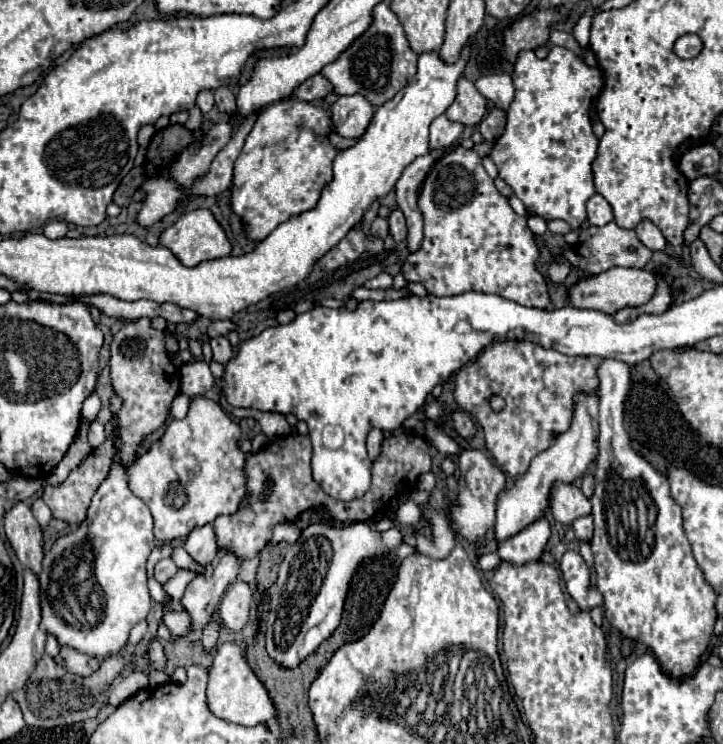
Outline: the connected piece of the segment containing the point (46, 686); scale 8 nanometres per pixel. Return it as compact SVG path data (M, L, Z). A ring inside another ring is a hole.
M44 654L42 660L38 662L36 670L32 672L30 680L26 682L26 686L22 690L14 692L12 698L20 704L20 710L22 710L28 726L56 728L56 726L84 722L98 714L98 710L104 704L104 692L108 690L112 680L120 674L124 664L126 664L126 658L108 656L106 660L102 660L100 668L92 676L82 678L82 676L74 676L74 674L66 672L60 664L56 664L50 656Z

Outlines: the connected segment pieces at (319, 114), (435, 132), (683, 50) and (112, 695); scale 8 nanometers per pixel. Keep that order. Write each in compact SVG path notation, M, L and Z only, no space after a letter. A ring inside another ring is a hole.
M288 98L270 104L256 120L252 132L246 138L246 144L234 164L234 188L232 188L232 210L244 220L248 238L264 240L278 224L286 222L298 212L314 208L322 188L330 182L330 164L338 150L328 142L326 128L330 132L330 114L324 108L318 108L310 102L298 98Z
M438 116L432 124L430 124L430 148L432 150L448 150L452 148L462 134L464 126L452 120L446 120L446 116Z
M684 34L674 44L674 52L680 58L694 58L700 54L700 50L702 50L702 40L696 34Z
M130 672L116 686L112 686L108 690L108 704L120 706L124 700L128 700L136 692L144 690L146 686L148 686L148 676L144 672Z

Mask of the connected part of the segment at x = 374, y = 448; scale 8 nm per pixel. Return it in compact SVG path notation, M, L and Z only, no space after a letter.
M372 428L368 432L368 438L366 438L366 448L368 448L368 456L370 460L374 460L378 454L380 454L380 444L382 444L382 430L378 428Z

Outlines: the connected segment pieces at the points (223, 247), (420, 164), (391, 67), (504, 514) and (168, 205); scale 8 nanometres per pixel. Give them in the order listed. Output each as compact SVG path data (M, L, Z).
M198 208L192 212L184 212L176 224L172 224L170 228L166 228L160 236L160 244L170 248L178 260L182 260L182 264L200 264L202 260L212 260L212 258L222 258L228 256L232 252L232 244L226 238L224 228L218 224L218 220L214 218L214 214L210 210Z
M430 154L418 156L400 176L400 180L396 182L396 200L398 200L398 208L404 212L406 216L406 224L408 224L408 248L410 252L416 252L420 248L422 242L422 214L418 210L418 192L420 186L430 170L430 166L434 164L434 158Z
M380 2L372 10L372 24L358 36L334 62L326 64L320 74L332 84L332 92L338 96L362 94L374 108L394 98L416 74L418 56L408 46L402 24L386 2Z
M578 394L576 396L576 410L572 418L572 426L568 428L566 434L558 436L554 444L540 452L524 478L520 476L516 484L510 490L504 490L498 496L498 508L496 508L496 538L498 540L508 540L532 522L544 518L548 504L550 504L550 490L556 482L566 482L572 484L578 478L582 478L588 470L588 466L596 460L598 454L598 396L596 394Z
M148 178L140 190L146 194L138 214L138 222L142 226L160 222L176 208L176 202L182 198L182 190L172 178Z

